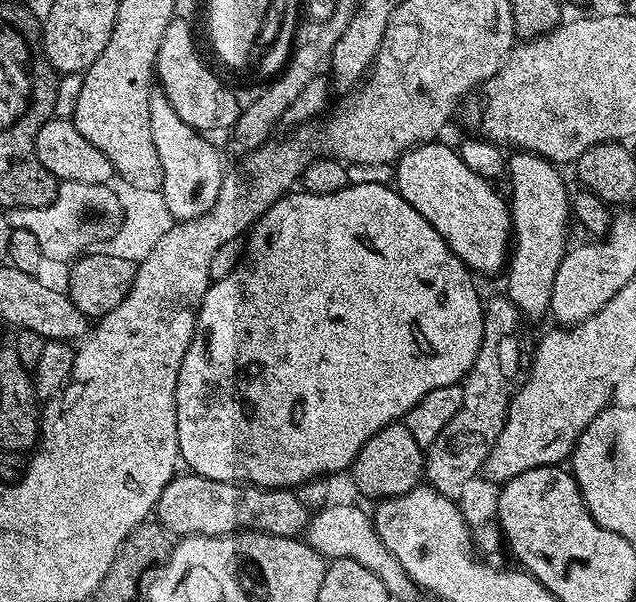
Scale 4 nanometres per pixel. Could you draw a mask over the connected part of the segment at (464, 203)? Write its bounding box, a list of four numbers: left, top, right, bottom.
[396,139,512,273]

